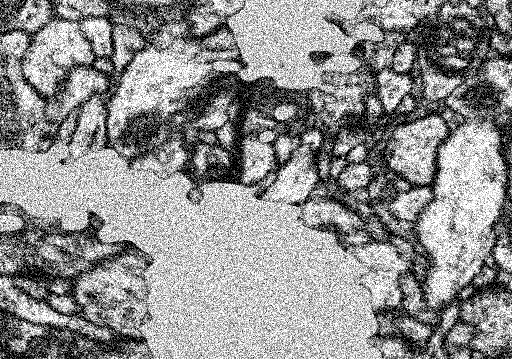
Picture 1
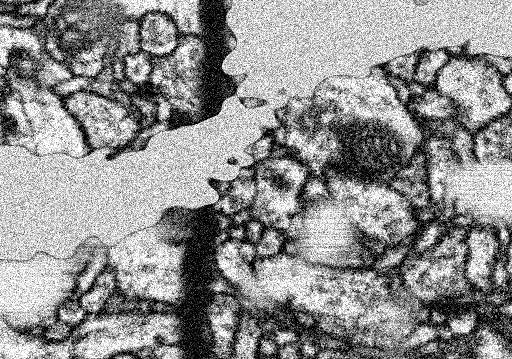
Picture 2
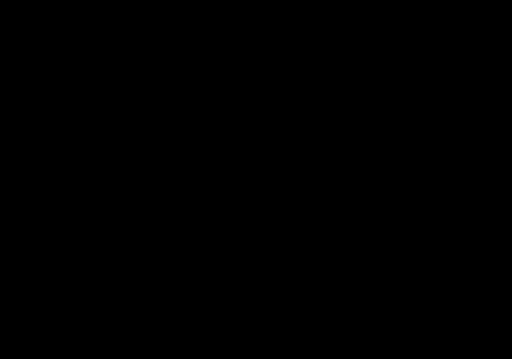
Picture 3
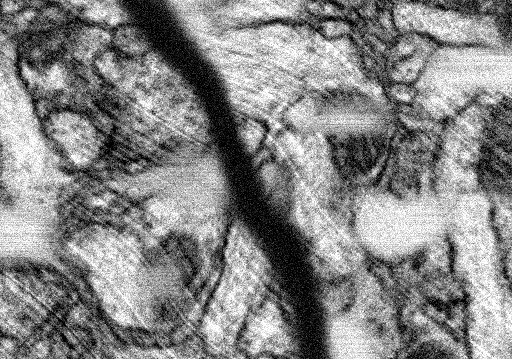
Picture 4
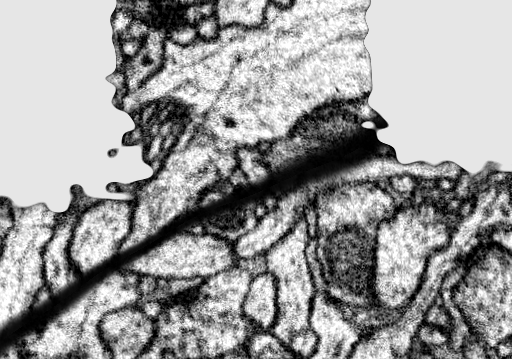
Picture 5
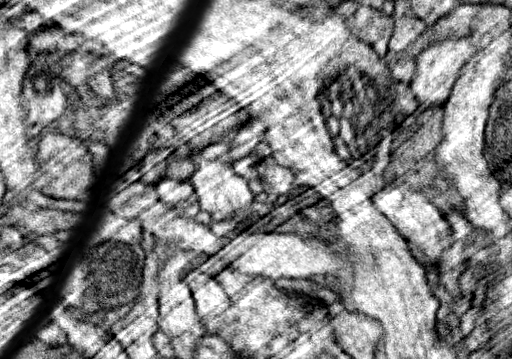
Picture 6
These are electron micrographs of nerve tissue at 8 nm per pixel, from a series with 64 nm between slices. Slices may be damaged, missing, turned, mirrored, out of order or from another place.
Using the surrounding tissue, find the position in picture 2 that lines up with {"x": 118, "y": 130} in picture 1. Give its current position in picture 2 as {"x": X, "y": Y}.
{"x": 406, "y": 149}

